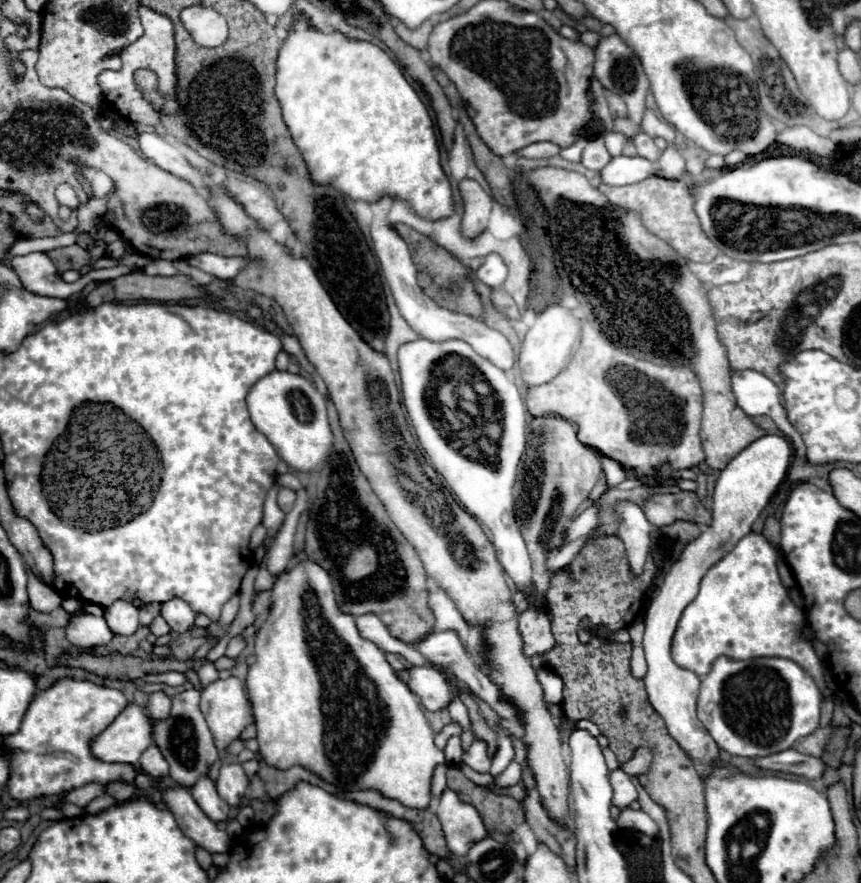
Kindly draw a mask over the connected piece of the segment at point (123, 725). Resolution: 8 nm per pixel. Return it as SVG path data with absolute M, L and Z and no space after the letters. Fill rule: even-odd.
M130 703L118 717L116 721L104 731L100 733L94 741L92 741L92 753L108 763L132 763L138 765L140 755L150 747L152 743L152 723L150 723L150 715L146 713L144 707Z

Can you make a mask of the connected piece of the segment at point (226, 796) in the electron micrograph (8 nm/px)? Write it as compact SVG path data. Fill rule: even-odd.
M224 763L220 767L220 775L216 781L218 787L218 795L228 803L238 807L244 799L246 787L248 787L248 777L242 769L240 763Z

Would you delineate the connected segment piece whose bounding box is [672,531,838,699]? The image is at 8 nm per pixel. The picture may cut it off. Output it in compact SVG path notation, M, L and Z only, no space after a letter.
M750 531L746 537L734 545L726 557L722 557L702 579L698 597L684 609L678 629L672 641L672 657L678 661L678 665L694 671L696 675L706 675L712 667L712 663L720 655L728 655L730 659L754 659L754 657L786 657L802 665L816 681L818 689L824 697L834 699L838 693L828 687L826 673L822 667L820 657L816 655L812 641L808 637L802 637L802 629L806 625L806 613L802 607L798 607L792 599L788 589L782 585L778 575L778 559L780 549L774 547L762 533Z

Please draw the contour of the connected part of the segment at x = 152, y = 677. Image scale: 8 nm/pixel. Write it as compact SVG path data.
M169 671L162 674L145 674L142 679L148 683L165 683L170 686L178 686L186 682L184 673Z

